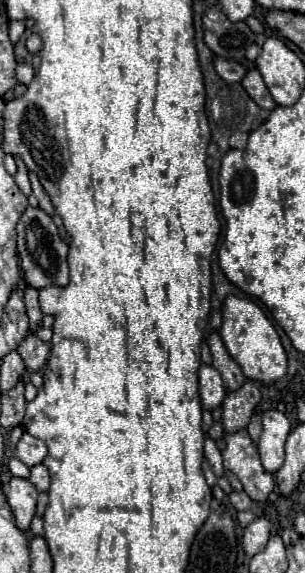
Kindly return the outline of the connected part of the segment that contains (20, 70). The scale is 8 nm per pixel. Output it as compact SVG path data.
M20 63L16 67L16 77L18 77L18 83L28 85L32 81L32 77L34 77L34 69L28 63Z

